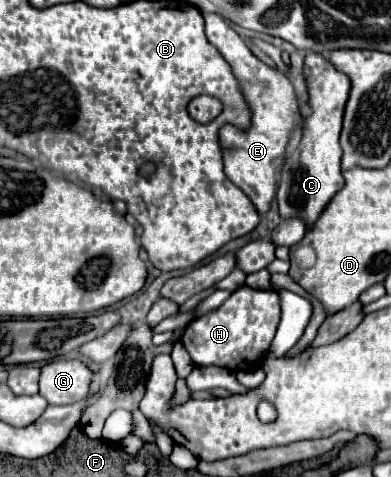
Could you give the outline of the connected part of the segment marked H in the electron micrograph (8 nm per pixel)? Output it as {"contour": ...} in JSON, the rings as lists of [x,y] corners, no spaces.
{"contour":[[[252,287],[236,289],[220,309],[188,323],[182,345],[196,365],[214,365],[228,371],[250,369],[266,357],[280,323],[280,297],[276,291],[260,291]]]}

